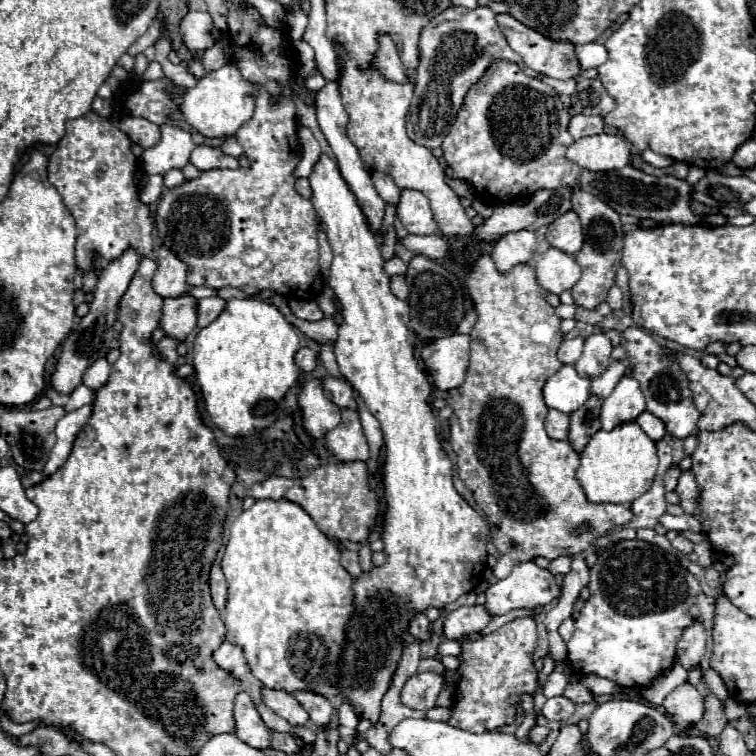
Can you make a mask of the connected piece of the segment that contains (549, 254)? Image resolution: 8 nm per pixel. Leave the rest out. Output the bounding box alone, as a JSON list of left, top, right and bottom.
[536,248,580,294]

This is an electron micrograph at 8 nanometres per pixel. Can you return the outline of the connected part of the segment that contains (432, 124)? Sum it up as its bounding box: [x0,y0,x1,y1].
[408,6,534,148]

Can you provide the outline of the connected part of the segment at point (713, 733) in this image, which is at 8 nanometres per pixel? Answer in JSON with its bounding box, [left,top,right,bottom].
[696,690,726,738]

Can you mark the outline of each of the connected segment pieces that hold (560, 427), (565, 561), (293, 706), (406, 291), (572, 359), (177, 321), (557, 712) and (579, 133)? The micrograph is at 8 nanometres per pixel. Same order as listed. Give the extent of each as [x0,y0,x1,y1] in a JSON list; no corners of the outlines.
[[546,410,570,440],[548,556,572,574],[262,688,310,726],[390,276,410,300],[558,338,584,364],[160,296,196,340],[542,696,574,720],[568,116,604,140]]

